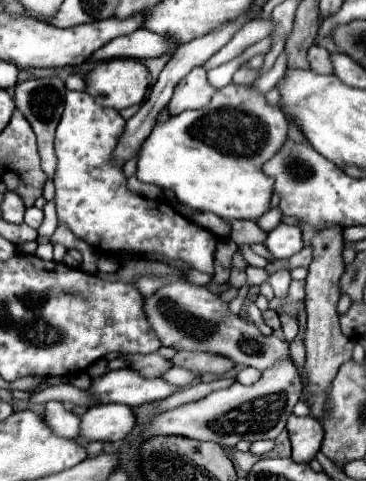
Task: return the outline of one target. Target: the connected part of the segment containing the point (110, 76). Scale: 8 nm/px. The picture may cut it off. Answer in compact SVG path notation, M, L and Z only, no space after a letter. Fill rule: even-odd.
M114 58L106 62L98 62L92 72L88 72L88 94L100 104L110 106L116 110L142 104L146 98L146 90L150 86L150 72L148 68L136 58Z

